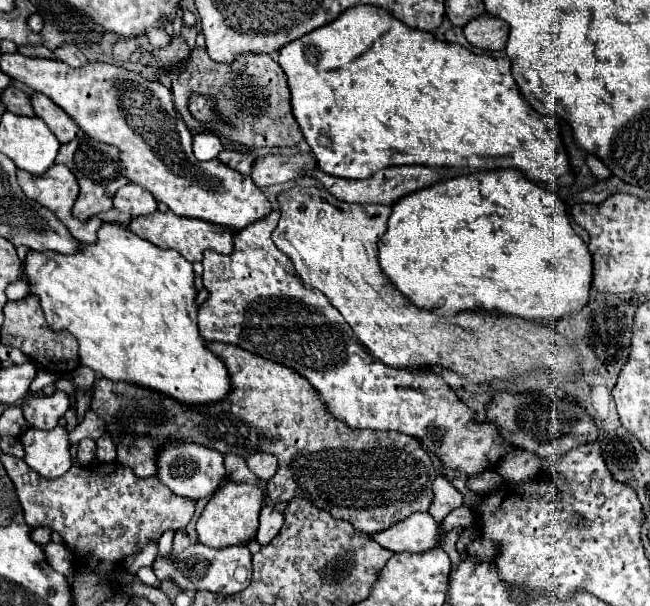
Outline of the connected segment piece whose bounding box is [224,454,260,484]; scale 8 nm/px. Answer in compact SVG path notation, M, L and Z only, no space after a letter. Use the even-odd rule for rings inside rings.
M226 454L224 456L224 466L226 466L226 474L230 480L234 482L248 482L248 484L260 484L258 478L248 470L246 460L234 454Z

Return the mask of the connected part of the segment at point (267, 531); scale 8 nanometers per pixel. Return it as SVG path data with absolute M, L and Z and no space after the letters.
M268 502L260 512L260 528L258 528L258 534L256 534L256 542L262 544L262 546L270 544L276 538L276 534L280 532L282 524L284 524L282 512L278 512L276 506Z

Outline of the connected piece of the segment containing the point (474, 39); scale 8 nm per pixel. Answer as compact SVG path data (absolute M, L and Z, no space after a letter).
M480 14L464 26L466 40L484 50L502 50L508 40L508 24L496 16Z

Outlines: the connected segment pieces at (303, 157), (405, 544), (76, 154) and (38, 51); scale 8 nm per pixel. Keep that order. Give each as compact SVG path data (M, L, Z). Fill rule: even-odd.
M310 152L294 154L294 156L280 156L280 154L268 154L254 160L254 172L250 178L256 186L272 186L272 184L284 184L288 180L294 180L298 176L304 176L308 170L318 170L314 156Z
M428 512L410 514L410 518L396 522L384 532L372 534L370 538L374 538L374 542L392 552L410 552L410 554L420 554L422 550L440 548L444 544L442 528Z
M80 138L80 140L72 140L68 144L62 144L58 150L56 162L68 166L78 180L80 194L78 194L76 204L72 206L72 216L78 218L80 222L88 222L92 216L110 210L114 194L122 186L128 184L126 170L120 162L120 156L118 156L118 148L102 144L102 142L92 140L92 138Z
M28 45L28 46L18 46L18 52L28 56L37 58L54 59L54 53L44 45Z

